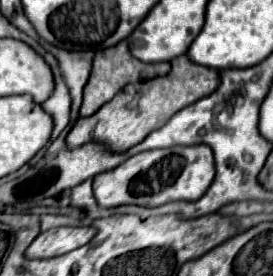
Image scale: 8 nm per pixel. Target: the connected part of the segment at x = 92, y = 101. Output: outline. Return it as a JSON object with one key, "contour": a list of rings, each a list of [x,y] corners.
{"contour":[[[122,40],[120,44],[106,48],[106,50],[98,50],[94,56],[94,66],[92,66],[92,74],[88,84],[84,86],[84,102],[80,108],[80,116],[92,116],[100,106],[104,106],[108,100],[112,100],[126,84],[136,82],[136,80],[146,80],[154,78],[154,76],[164,76],[170,72],[170,62],[156,62],[156,64],[144,64],[136,58],[130,56],[128,50],[128,42]]]}

